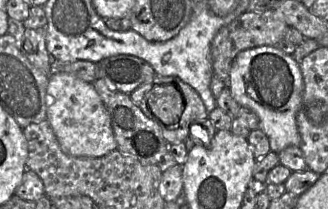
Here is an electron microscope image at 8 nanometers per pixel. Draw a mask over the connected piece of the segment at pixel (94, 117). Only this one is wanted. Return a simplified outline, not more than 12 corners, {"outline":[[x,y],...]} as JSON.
{"outline":[[51,73],[47,119],[72,157],[117,150],[92,83]]}

